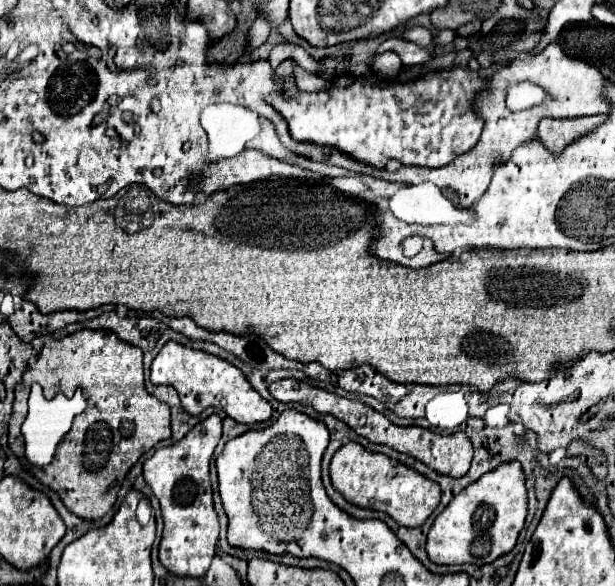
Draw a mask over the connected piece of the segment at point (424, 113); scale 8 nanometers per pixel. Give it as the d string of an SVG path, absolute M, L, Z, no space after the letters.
M451 69L451 71L441 71L441 73L431 73L431 75L425 75L425 77L419 77L415 81L409 81L409 83L403 83L403 85L391 85L391 87L385 87L385 89L379 89L379 85L373 81L373 79L357 79L353 75L347 75L347 77L339 77L339 79L333 79L333 91L331 95L327 93L301 93L299 97L295 99L283 99L283 97L269 97L267 101L287 119L289 123L289 131L291 131L291 137L293 139L299 139L299 141L311 141L311 143L317 143L317 145L333 145L337 147L339 151L343 153L349 153L351 157L363 161L363 163L369 163L369 165L375 165L375 167L385 167L385 163L389 159L399 159L401 163L405 165L425 165L425 167L443 167L447 165L449 161L453 161L457 155L469 151L479 135L481 135L481 127L483 127L483 121L473 113L471 109L471 101L473 101L473 95L475 91L479 91L483 87L483 79L473 73L473 71L463 71L463 69Z

